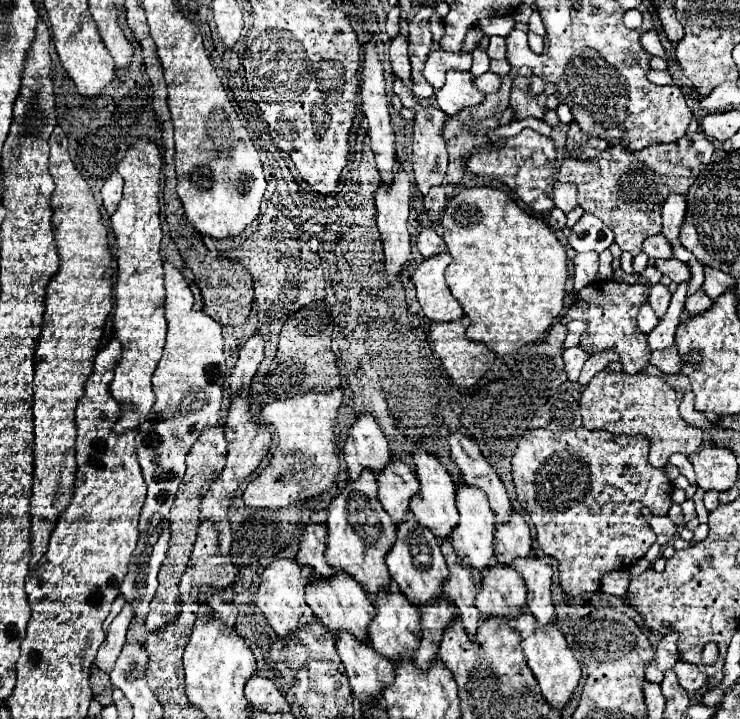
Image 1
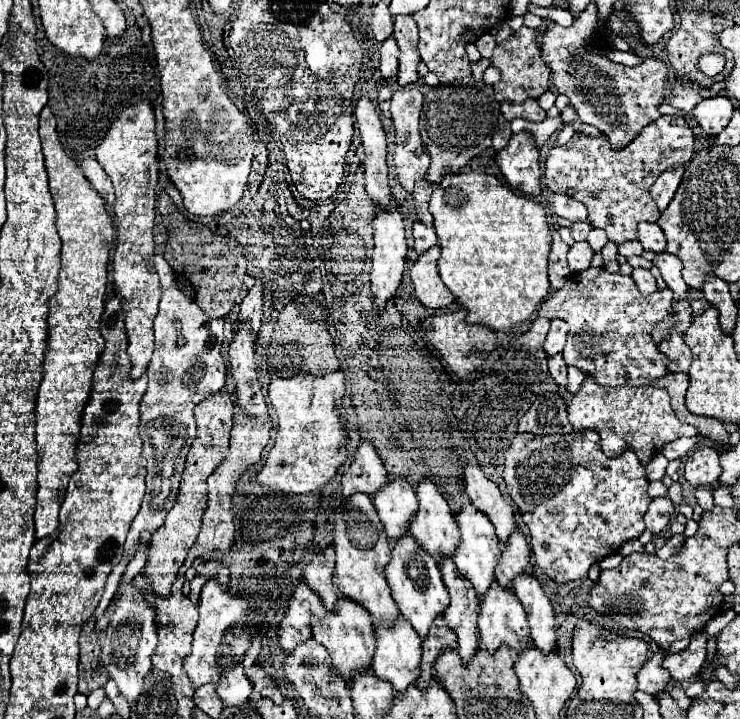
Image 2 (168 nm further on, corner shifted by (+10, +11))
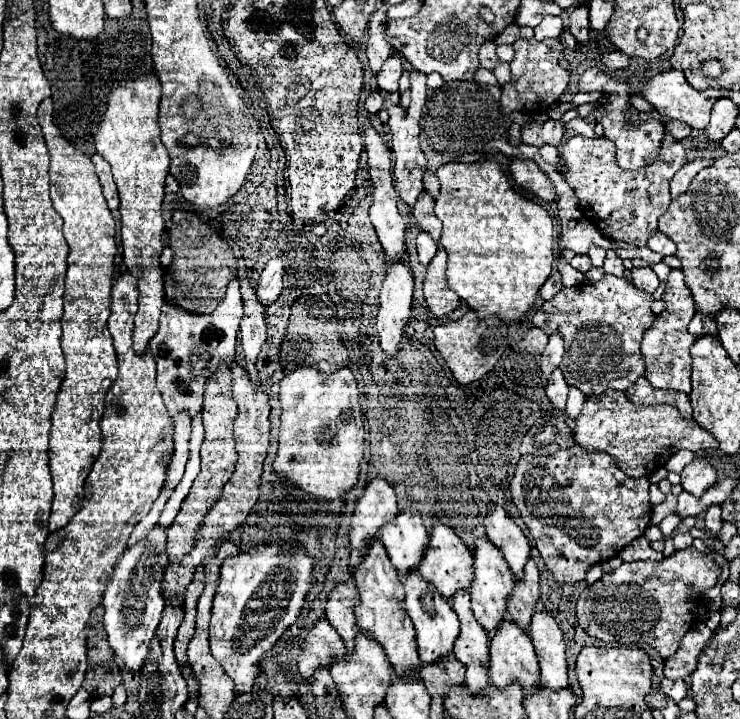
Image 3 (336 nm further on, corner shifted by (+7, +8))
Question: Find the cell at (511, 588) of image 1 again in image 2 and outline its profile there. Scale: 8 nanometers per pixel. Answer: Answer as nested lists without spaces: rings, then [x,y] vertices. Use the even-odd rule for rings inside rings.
[[[494,581],[494,585],[490,585],[486,597],[480,601],[478,629],[480,629],[480,645],[486,647],[490,653],[494,653],[500,647],[500,643],[520,651],[520,649],[524,649],[524,645],[530,639],[530,625],[526,621],[526,611],[522,609],[522,603],[518,601],[518,597],[512,589],[498,585],[498,581]]]

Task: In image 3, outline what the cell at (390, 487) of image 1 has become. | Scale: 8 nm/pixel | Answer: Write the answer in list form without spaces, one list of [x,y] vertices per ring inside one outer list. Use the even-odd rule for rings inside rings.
[[[411,510],[397,514],[395,520],[385,524],[379,540],[385,546],[393,568],[397,568],[403,578],[419,568],[425,548],[429,546],[429,534],[423,526],[421,514]]]

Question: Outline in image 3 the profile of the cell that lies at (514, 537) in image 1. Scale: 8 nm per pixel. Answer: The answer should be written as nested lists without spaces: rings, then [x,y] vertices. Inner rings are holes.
[[[529,560],[525,566],[525,576],[515,582],[515,590],[507,602],[511,620],[525,632],[529,632],[529,620],[533,618],[537,602],[539,602],[539,570],[537,564]]]

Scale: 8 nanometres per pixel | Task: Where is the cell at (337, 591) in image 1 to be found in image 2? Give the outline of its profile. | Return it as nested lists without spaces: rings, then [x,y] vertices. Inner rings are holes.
[[[338,597],[336,609],[328,611],[326,617],[316,619],[312,623],[312,635],[318,643],[322,643],[332,659],[332,665],[336,667],[338,675],[344,679],[350,679],[354,671],[364,671],[370,667],[372,655],[374,655],[374,623],[370,613],[358,601],[352,601],[348,597]]]

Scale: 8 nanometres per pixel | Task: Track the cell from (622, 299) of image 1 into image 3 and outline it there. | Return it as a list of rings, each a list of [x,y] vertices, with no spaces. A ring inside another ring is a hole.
[[[605,274],[599,282],[583,282],[571,288],[563,288],[553,300],[545,302],[533,316],[533,326],[541,328],[547,336],[557,332],[565,342],[565,356],[561,362],[561,372],[565,376],[565,382],[569,386],[579,388],[585,396],[601,396],[607,388],[615,390],[627,390],[629,384],[635,384],[635,380],[645,372],[645,362],[639,352],[641,338],[645,330],[655,322],[655,316],[651,314],[651,302],[653,296],[647,292],[641,292],[633,284],[629,284],[625,278],[617,278],[611,274]]]

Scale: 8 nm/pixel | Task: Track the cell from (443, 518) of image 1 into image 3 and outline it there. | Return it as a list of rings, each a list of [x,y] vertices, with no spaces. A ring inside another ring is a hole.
[[[433,520],[433,522],[435,522],[433,524],[433,538],[431,538],[429,548],[425,552],[425,558],[419,566],[419,574],[423,576],[423,580],[433,584],[437,588],[437,592],[441,592],[441,596],[445,596],[449,600],[453,594],[471,588],[473,556],[471,556],[469,548],[461,542],[461,538],[449,526],[443,526],[441,520]]]

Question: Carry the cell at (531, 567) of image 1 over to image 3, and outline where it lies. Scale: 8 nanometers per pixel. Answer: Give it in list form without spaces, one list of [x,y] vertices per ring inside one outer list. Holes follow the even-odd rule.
[[[543,608],[535,610],[529,636],[533,640],[535,654],[541,666],[541,686],[551,690],[569,688],[563,632],[559,630],[553,616]]]

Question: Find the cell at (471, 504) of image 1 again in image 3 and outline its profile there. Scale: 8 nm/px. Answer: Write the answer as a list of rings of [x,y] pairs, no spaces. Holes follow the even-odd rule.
[[[477,540],[475,548],[475,580],[471,586],[471,602],[473,602],[473,614],[475,620],[485,628],[487,636],[493,638],[501,626],[501,622],[509,620],[507,618],[507,598],[509,592],[513,592],[513,572],[509,572],[509,566],[505,564],[499,548],[495,548],[489,540]]]

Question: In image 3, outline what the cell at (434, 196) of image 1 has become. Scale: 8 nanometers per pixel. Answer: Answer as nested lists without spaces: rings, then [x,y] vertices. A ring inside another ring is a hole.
[[[421,192],[419,198],[417,198],[417,204],[413,206],[413,216],[415,216],[419,228],[423,232],[427,232],[435,242],[439,242],[439,238],[441,238],[441,220],[435,216],[433,204],[435,204],[435,200],[427,192]]]

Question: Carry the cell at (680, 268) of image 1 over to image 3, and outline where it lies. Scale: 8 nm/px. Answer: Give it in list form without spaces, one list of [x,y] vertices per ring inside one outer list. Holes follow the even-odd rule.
[[[671,270],[667,290],[663,294],[665,310],[657,316],[653,326],[645,332],[641,340],[641,356],[645,360],[645,378],[651,382],[653,388],[665,388],[665,390],[679,390],[689,394],[691,392],[691,356],[689,348],[693,344],[693,336],[687,332],[687,324],[691,322],[695,314],[695,304],[691,298],[689,288],[685,286],[683,272]]]

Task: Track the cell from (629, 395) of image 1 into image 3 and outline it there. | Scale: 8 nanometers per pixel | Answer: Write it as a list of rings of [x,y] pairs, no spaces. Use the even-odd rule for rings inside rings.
[[[607,390],[601,396],[589,396],[575,424],[573,436],[579,446],[593,452],[607,452],[631,478],[653,474],[681,448],[692,452],[703,448],[719,448],[717,440],[707,430],[703,430],[695,420],[685,420],[679,416],[677,408],[669,404],[637,406],[621,390]]]

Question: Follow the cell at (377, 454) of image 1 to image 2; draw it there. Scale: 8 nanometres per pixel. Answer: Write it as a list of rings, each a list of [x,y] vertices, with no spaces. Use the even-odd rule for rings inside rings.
[[[362,439],[348,471],[342,475],[342,495],[348,497],[358,491],[372,495],[386,481],[388,473],[382,459],[376,453],[376,447],[368,439]]]

